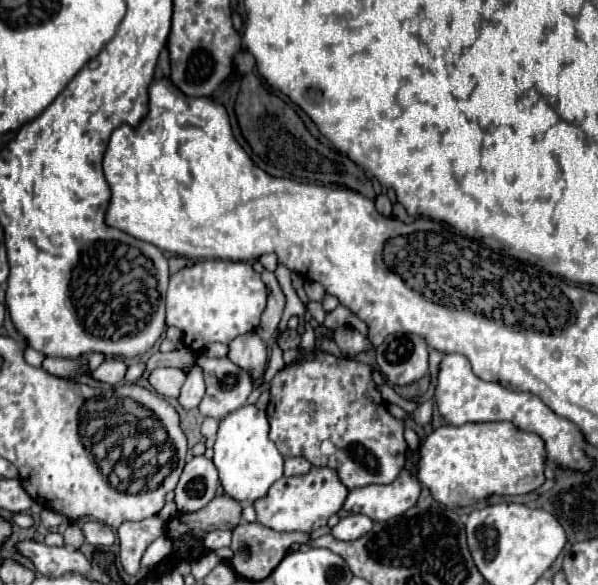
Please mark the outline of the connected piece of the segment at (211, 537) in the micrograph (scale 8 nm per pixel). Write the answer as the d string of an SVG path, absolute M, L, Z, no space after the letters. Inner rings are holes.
M213 530L205 536L203 544L209 548L209 550L217 550L217 548L223 548L223 546L229 546L231 544L231 530Z

